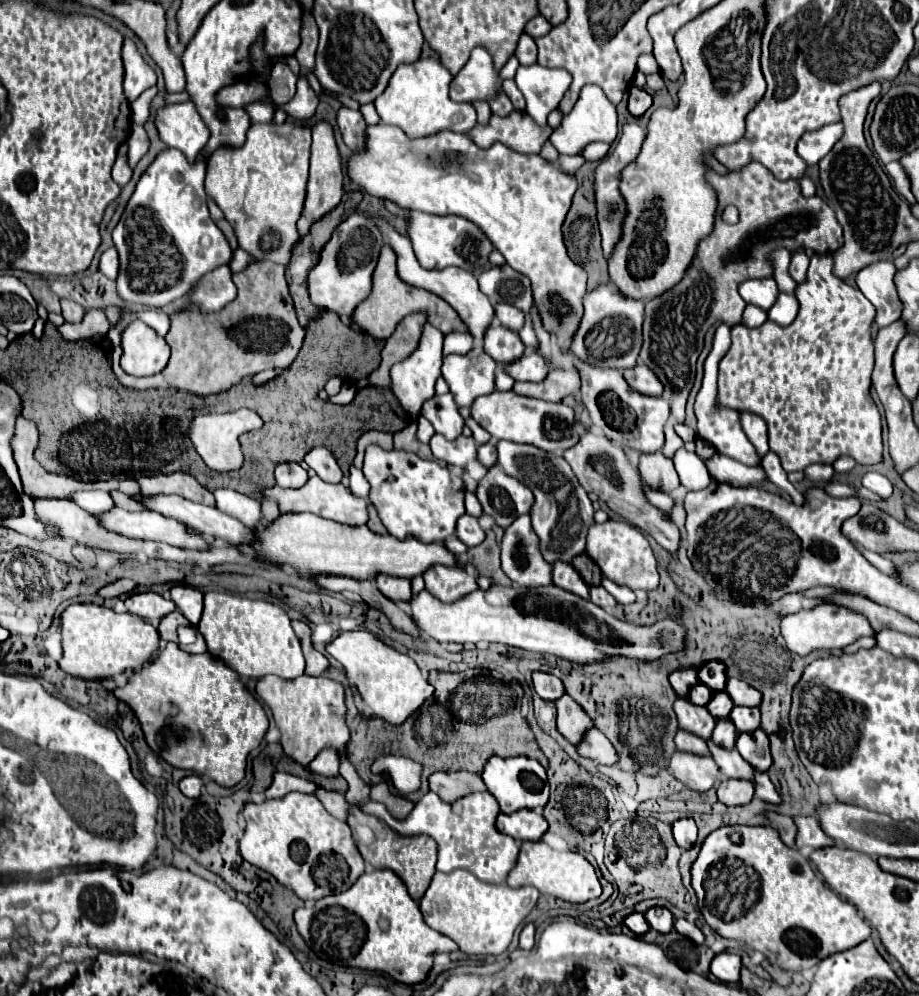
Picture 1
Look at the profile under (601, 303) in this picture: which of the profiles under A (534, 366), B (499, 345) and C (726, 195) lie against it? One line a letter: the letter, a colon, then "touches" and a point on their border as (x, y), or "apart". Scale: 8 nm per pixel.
A: apart
B: apart
C: touches (642, 332)

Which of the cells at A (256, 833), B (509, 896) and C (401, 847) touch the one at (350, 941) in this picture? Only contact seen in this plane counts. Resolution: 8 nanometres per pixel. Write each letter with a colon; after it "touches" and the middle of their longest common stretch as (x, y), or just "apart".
A: touches (341, 891)
B: touches (436, 929)
C: touches (404, 885)

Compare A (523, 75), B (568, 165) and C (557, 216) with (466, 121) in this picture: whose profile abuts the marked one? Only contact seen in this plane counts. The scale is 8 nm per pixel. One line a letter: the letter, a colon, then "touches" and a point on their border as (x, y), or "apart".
A: apart
B: apart
C: touches (422, 136)

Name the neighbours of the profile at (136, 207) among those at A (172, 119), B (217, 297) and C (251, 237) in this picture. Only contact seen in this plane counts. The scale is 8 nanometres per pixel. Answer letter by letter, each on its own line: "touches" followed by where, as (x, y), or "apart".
A: touches (185, 155)
B: touches (206, 273)
C: touches (204, 179)

